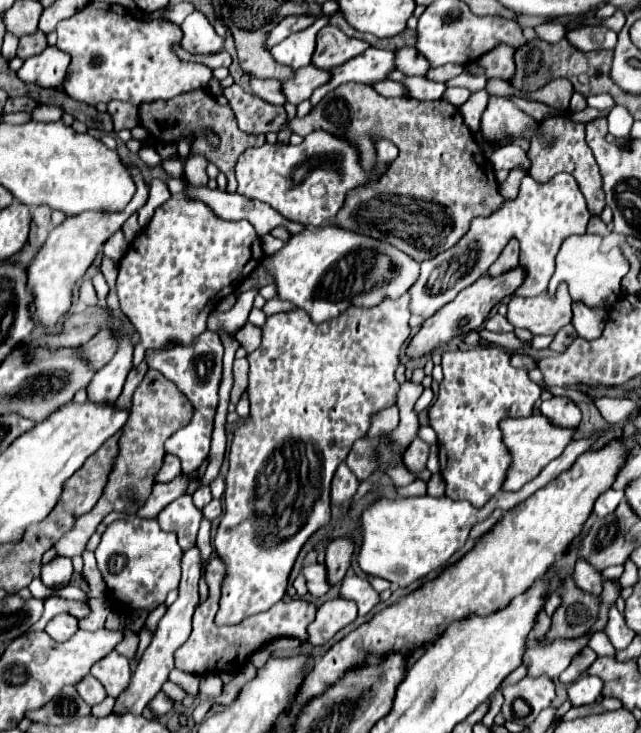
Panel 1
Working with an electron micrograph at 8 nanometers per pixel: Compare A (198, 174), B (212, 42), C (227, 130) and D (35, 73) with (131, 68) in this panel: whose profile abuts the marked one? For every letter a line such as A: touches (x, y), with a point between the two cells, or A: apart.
A: apart
B: touches (181, 34)
C: touches (172, 98)
D: touches (68, 65)

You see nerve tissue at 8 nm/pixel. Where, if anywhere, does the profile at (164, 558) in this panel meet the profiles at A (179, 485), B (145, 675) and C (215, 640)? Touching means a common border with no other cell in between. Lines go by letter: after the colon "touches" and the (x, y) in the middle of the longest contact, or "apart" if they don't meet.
A: touches (145, 517)
B: touches (180, 570)
C: apart

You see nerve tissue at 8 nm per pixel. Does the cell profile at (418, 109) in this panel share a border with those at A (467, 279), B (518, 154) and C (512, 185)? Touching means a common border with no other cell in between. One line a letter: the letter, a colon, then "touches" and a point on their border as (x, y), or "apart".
A: touches (465, 234)
B: touches (491, 164)
C: touches (499, 192)

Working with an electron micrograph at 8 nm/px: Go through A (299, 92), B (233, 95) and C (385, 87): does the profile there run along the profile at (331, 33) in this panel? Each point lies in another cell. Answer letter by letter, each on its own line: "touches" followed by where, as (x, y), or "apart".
A: touches (319, 67)
B: apart
C: apart

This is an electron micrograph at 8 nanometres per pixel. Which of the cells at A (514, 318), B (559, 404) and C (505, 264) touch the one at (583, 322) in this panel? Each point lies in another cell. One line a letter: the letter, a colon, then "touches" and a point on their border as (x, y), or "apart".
A: touches (571, 313)
B: apart
C: apart

